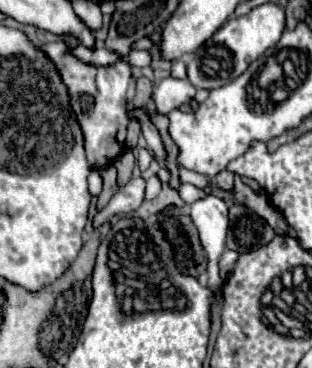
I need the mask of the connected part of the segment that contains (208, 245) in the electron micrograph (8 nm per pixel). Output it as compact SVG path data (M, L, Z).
M209 194L205 200L199 200L199 202L191 204L191 220L199 230L199 240L205 248L205 252L207 252L207 258L209 258L209 278L217 278L221 282L217 272L219 272L219 258L225 250L227 230L229 230L229 206L221 198Z

